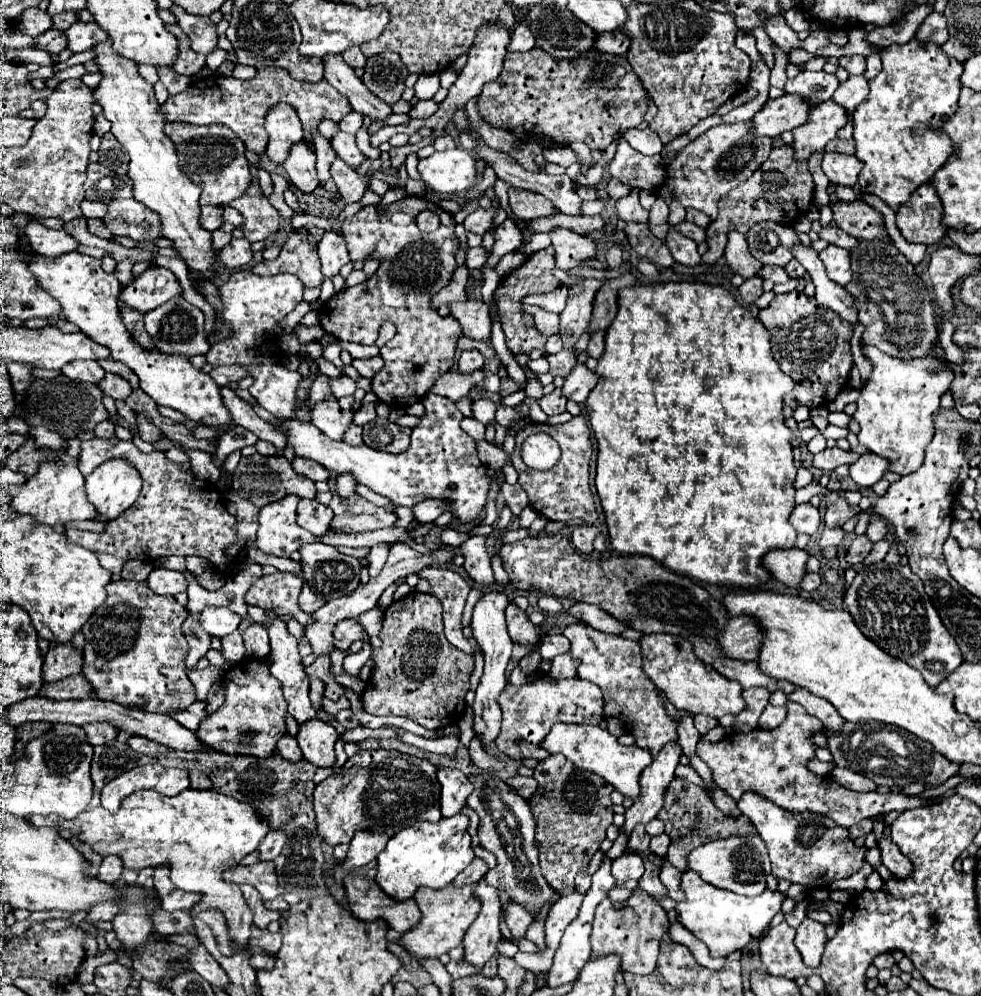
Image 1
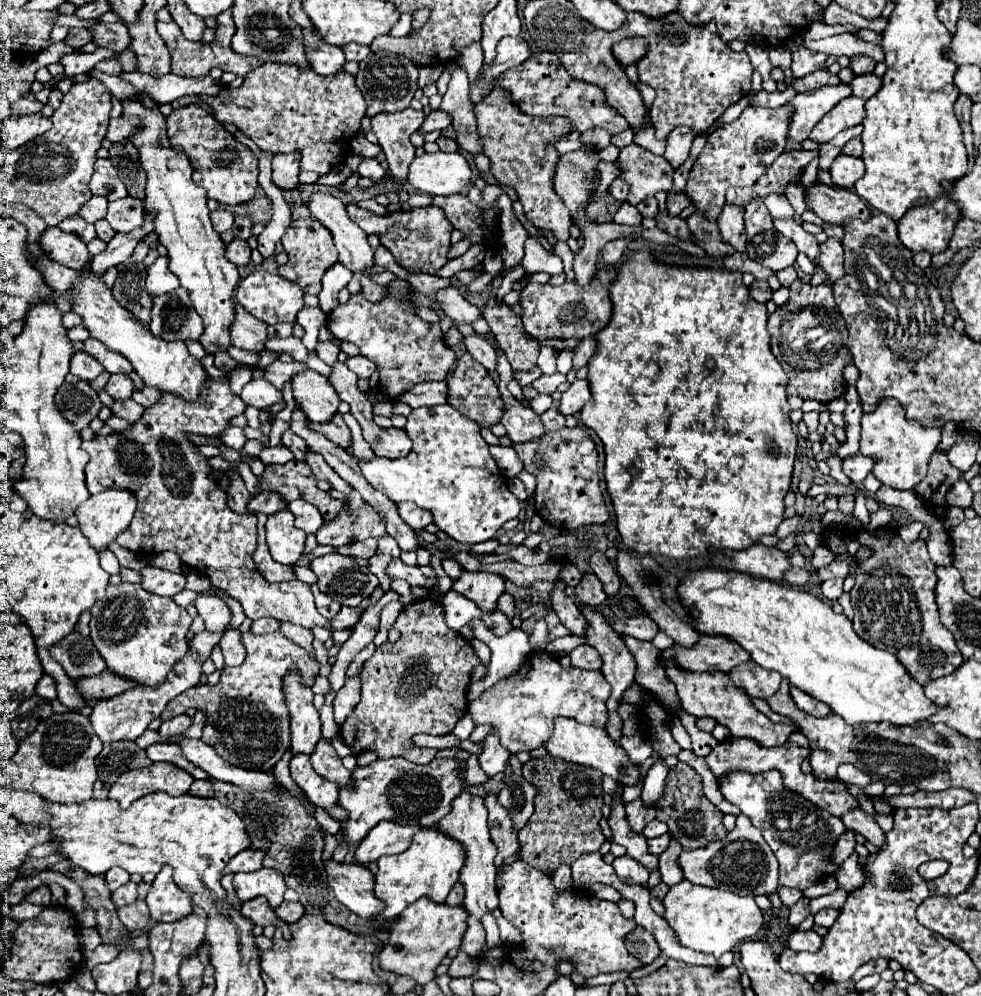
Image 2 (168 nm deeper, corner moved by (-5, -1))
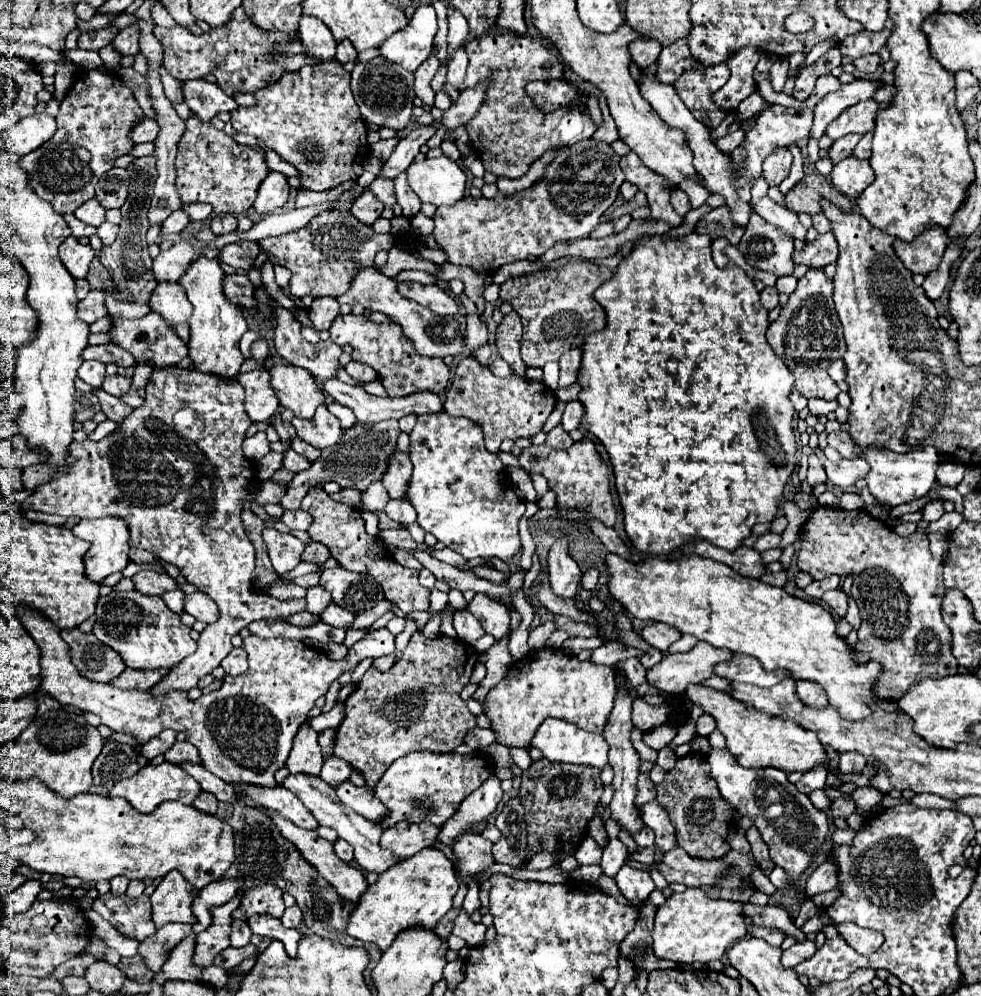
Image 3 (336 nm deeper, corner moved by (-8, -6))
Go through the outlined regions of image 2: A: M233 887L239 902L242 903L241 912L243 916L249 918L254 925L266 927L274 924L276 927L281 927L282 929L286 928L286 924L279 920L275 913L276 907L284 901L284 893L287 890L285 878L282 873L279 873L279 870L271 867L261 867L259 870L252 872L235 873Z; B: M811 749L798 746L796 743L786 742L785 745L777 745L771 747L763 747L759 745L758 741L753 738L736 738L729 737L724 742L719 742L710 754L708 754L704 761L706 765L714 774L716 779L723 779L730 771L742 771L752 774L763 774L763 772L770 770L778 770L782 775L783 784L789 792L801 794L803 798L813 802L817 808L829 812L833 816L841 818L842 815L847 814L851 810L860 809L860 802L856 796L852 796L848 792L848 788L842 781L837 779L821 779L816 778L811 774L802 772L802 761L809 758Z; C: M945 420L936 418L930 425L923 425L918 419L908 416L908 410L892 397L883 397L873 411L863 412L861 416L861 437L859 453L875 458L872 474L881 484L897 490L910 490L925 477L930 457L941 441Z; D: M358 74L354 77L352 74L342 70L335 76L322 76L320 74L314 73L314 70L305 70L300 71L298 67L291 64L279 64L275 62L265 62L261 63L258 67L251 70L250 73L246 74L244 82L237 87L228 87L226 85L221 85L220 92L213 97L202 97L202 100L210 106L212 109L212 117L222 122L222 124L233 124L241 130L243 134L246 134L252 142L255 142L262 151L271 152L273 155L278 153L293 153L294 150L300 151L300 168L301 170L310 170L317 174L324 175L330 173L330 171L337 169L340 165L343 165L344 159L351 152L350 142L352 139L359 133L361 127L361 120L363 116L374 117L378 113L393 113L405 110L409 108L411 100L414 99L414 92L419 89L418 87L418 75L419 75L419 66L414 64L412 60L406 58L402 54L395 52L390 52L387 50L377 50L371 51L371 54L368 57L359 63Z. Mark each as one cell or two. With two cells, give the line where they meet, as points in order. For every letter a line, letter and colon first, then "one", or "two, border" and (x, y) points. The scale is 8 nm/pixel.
A: two, border (242, 903), (252, 897), (262, 895), (274, 909)
B: one
C: one
D: two, border (355, 77), (355, 86), (365, 101), (365, 115)

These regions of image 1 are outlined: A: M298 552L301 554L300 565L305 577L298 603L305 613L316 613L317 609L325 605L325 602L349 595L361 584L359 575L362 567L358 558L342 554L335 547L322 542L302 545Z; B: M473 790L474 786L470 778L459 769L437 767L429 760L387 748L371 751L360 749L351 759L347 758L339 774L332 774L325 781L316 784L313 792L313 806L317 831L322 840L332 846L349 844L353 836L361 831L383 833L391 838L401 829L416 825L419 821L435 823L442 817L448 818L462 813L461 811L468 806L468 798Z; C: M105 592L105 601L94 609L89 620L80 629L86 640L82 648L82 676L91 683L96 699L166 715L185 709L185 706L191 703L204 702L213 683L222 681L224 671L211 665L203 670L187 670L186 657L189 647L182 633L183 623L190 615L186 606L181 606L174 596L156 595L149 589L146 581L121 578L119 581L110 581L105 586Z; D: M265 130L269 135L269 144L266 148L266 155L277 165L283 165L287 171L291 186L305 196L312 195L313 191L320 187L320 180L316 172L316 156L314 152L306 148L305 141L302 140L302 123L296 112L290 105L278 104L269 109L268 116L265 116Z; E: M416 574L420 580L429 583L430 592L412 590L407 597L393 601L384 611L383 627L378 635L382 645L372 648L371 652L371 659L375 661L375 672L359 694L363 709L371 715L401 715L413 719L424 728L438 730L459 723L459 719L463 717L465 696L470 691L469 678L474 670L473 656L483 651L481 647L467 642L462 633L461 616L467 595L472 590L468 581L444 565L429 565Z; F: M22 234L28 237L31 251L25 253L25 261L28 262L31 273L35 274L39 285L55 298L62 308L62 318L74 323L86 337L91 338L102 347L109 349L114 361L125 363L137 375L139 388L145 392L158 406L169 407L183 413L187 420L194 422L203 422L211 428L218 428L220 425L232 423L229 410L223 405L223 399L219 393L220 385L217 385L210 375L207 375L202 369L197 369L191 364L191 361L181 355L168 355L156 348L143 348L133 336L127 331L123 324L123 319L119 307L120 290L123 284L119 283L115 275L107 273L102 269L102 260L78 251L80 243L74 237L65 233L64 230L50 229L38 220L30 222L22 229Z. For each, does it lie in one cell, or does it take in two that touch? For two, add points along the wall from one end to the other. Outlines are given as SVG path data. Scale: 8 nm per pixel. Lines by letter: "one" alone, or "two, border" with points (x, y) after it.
A: two, border (304, 583), (315, 593), (325, 601)
B: two, border (438, 767), (436, 776), (440, 785), (439, 805), (442, 816)
C: two, border (187, 670), (186, 675), (195, 689), (196, 701)
D: two, border (301, 141), (298, 141), (291, 148), (283, 161), (283, 165)
E: two, border (429, 594), (432, 594), (441, 604), (444, 636), (460, 650), (472, 656)
F: two, border (77, 250), (75, 249), (56, 257), (42, 256), (32, 252)

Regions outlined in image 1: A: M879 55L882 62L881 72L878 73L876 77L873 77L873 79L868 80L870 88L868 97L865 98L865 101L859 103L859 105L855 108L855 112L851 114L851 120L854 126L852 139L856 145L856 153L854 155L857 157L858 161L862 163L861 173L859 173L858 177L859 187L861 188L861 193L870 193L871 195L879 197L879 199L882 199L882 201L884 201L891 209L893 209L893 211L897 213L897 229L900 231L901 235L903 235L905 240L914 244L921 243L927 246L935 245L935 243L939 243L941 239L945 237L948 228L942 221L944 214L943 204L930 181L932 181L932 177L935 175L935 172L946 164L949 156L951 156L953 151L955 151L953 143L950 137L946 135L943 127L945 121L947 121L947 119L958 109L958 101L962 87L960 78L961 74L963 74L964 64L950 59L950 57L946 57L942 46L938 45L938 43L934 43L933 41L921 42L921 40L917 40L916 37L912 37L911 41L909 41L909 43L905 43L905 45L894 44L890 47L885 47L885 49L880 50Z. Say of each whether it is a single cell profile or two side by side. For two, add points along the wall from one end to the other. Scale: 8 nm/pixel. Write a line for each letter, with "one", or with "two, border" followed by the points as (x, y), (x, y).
A: two, border (929, 183), (923, 184), (918, 188), (896, 212)

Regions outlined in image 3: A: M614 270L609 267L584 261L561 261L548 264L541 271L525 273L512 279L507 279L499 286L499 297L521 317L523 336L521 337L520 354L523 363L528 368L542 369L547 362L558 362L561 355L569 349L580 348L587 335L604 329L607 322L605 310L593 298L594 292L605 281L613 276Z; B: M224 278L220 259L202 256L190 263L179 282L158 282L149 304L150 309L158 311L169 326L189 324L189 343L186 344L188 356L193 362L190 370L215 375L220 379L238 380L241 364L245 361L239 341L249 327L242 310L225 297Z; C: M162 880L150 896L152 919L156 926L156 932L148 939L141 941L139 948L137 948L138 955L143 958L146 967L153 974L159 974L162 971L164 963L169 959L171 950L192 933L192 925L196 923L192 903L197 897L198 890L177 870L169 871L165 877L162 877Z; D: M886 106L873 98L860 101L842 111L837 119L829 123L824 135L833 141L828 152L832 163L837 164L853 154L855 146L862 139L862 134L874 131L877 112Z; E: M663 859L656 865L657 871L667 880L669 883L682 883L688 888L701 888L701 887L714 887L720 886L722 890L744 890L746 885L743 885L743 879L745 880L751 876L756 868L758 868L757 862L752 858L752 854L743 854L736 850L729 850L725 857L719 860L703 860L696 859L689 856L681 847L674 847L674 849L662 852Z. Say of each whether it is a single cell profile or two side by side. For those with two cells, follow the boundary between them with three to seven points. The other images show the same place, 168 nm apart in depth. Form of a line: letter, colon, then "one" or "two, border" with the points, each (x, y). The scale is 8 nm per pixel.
A: one
B: two, border (177, 282), (181, 285), (192, 307), (188, 322)
C: two, border (191, 926), (188, 923), (174, 921), (156, 928)
D: two, border (861, 134), (844, 134), (833, 142)
E: one

